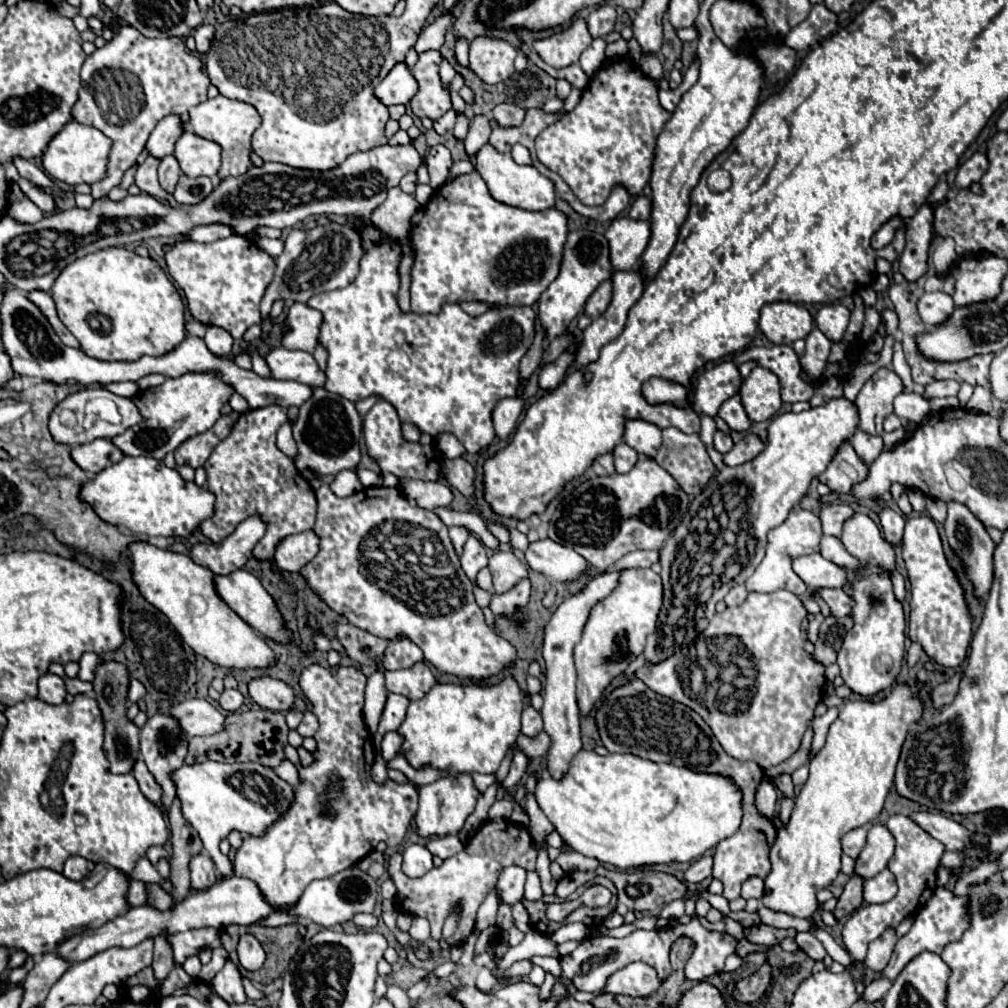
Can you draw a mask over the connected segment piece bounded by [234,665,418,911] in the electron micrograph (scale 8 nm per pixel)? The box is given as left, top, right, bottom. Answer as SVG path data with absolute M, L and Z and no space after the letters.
M310 665L302 671L300 687L304 695L312 701L312 713L316 715L320 729L314 735L318 747L316 747L316 761L310 767L296 765L300 771L302 783L296 787L296 799L286 815L282 815L262 837L250 837L244 835L242 847L236 851L234 859L234 873L238 877L246 877L254 881L268 905L274 909L292 909L296 901L300 899L300 893L304 893L306 885L314 879L326 879L334 873L348 869L356 865L360 859L364 859L372 849L378 845L378 841L386 841L388 847L398 847L404 839L404 833L410 825L410 821L416 815L416 785L414 783L394 783L388 781L386 785L378 785L372 779L370 765L374 761L372 741L370 733L362 719L362 707L364 707L364 687L366 687L366 675L358 671L356 667L338 667L338 671L324 669L320 665Z

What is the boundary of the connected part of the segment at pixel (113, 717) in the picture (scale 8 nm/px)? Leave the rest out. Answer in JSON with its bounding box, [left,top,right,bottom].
[92,661,140,773]

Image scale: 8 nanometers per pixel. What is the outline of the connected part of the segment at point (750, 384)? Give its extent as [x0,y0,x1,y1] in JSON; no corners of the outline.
[740,367,782,421]

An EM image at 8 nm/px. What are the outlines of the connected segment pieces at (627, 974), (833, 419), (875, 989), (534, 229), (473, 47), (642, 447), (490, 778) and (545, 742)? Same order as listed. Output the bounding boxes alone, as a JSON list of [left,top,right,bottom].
[[602,963,662,997],[700,397,858,563],[862,887,968,1003],[410,173,568,313],[470,37,518,85],[624,421,662,457],[472,773,496,793],[514,731,550,759]]

